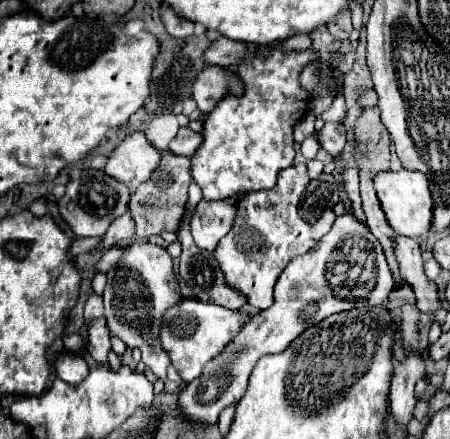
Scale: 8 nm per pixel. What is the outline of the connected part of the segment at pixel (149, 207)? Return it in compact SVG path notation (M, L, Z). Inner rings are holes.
M164 151L162 167L152 175L148 183L142 183L130 197L130 211L136 221L138 239L148 239L150 235L158 235L162 231L176 231L178 223L184 215L186 193L192 181L186 181L186 159L176 159L170 151Z

